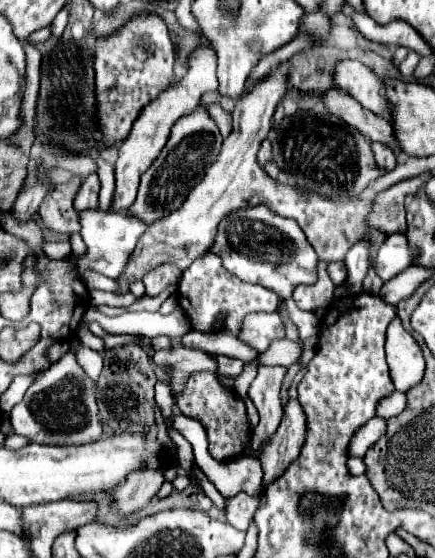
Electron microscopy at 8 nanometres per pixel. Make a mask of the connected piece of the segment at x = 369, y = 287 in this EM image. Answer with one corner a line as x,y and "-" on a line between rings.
281,63
277,69
273,69
269,75
253,83
239,99
235,99
235,111
233,111
233,131
231,135
223,141
221,153
213,167
205,173
205,179
193,191
187,195
185,203
173,211
169,217
159,219
157,223
151,223
143,237
137,243
137,249
133,251
125,277
143,277
145,271
153,269
159,263
171,261
175,263
181,271
185,271
197,257
205,255
209,247
213,247
213,237
217,235
217,223
229,215
229,211
239,211
243,207
257,207
265,205
277,215
295,219
299,227
305,231
309,243
315,249
318,258
327,263
333,261
345,261
345,255
349,247
353,247
355,241
369,241
369,271
363,281
363,291
369,291
373,295
379,293
383,281
377,277
373,271
374,258
376,257
381,243
387,239
387,235
379,229
369,227
367,215
371,213
373,207
373,195
341,195
341,197
327,197
327,195
317,195
315,191
309,189
299,189
287,183
279,183
271,179
263,167
257,161
257,151
261,141
269,135
271,131
271,117
275,113
275,107
279,99
287,91
289,83
289,67
291,63

